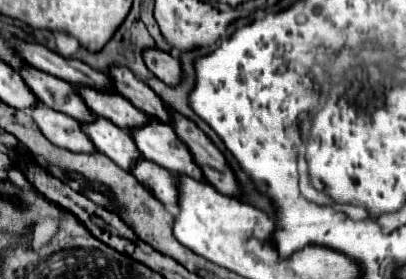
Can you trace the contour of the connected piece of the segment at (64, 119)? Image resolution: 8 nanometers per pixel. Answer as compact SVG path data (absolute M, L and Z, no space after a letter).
M43 104L29 108L33 122L39 126L43 136L55 146L67 148L71 152L95 152L91 140L81 132L79 122L67 114L51 110Z

